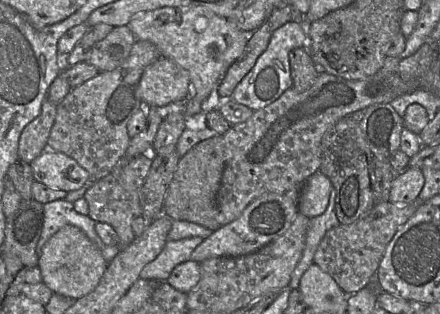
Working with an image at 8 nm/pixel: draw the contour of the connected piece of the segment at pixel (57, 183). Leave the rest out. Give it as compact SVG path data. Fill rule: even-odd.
M45 150L30 165L36 182L67 193L80 189L90 179L87 170L58 151Z

